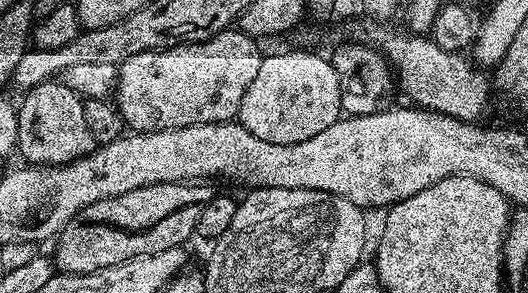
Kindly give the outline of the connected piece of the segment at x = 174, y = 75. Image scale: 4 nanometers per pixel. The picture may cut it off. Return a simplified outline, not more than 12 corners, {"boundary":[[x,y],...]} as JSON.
{"boundary":[[233,26],[118,65],[136,134],[227,124],[264,61]]}

